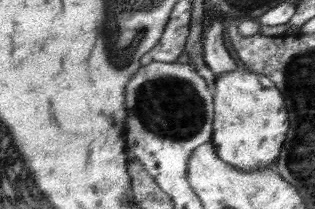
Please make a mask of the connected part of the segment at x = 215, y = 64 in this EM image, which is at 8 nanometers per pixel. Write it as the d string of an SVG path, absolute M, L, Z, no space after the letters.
M214 16L211 18L211 23L205 28L205 35L203 36L205 63L217 75L239 68L224 45L222 32L224 32L222 23Z

